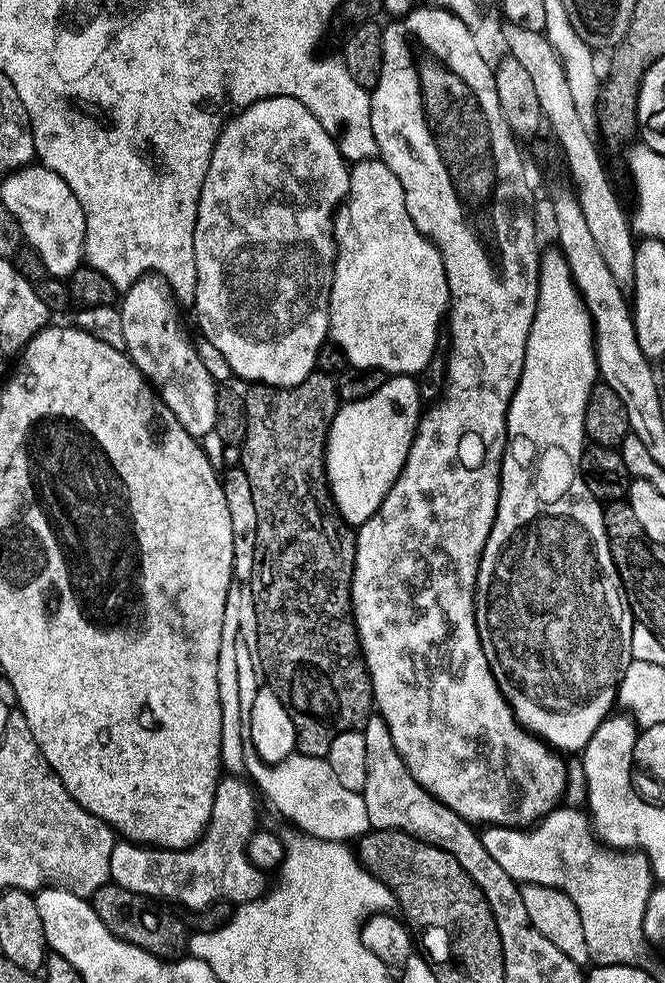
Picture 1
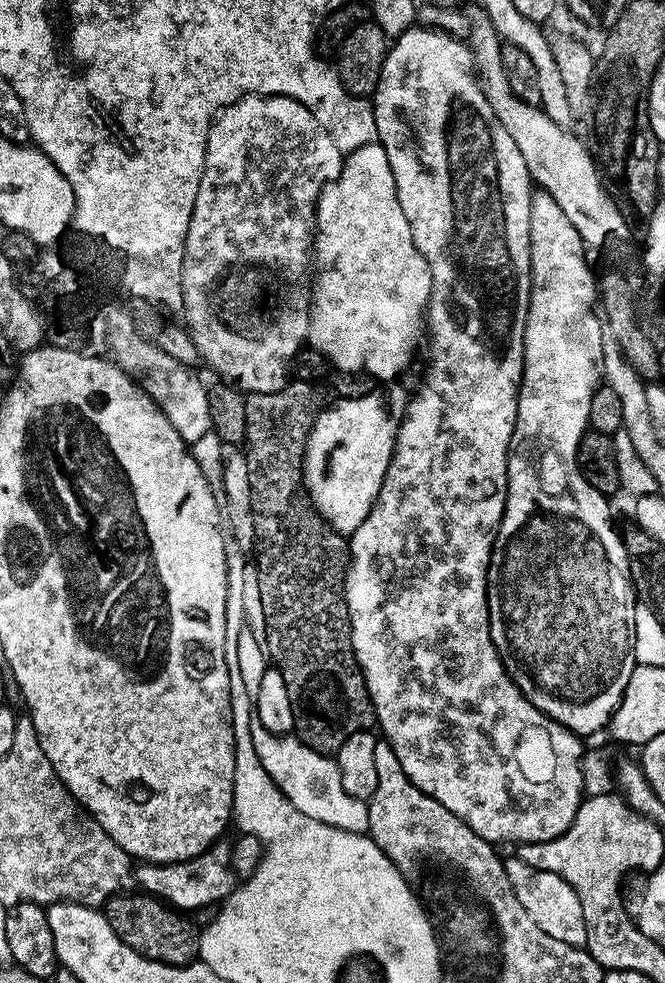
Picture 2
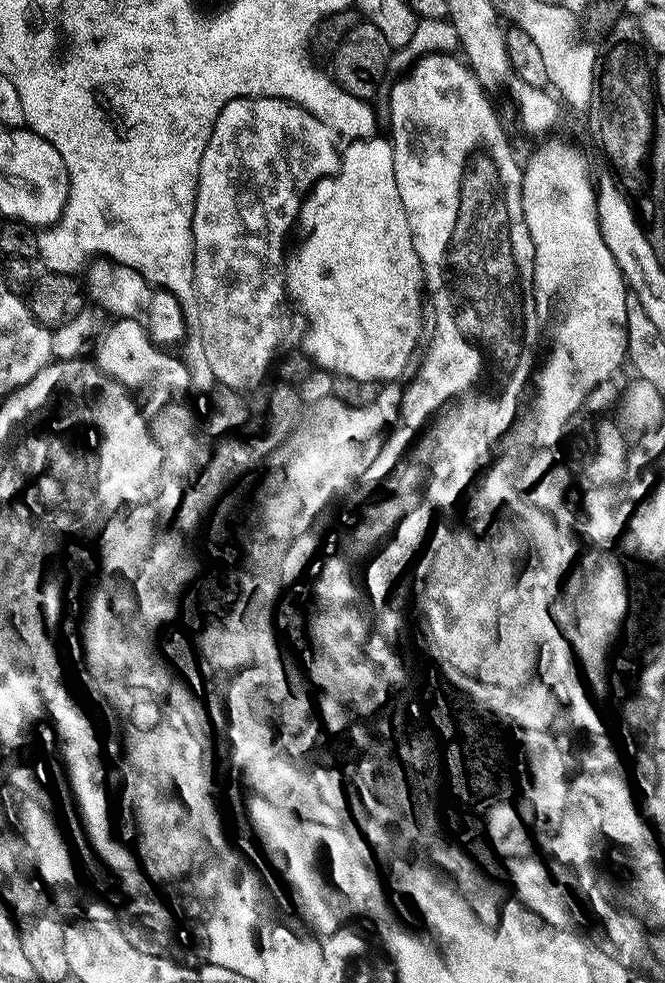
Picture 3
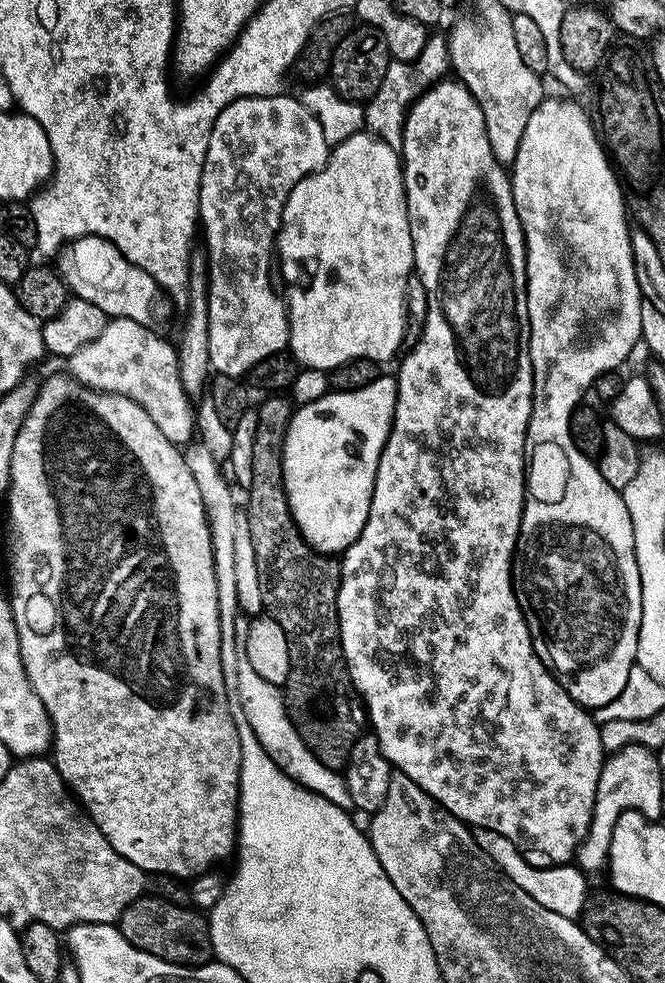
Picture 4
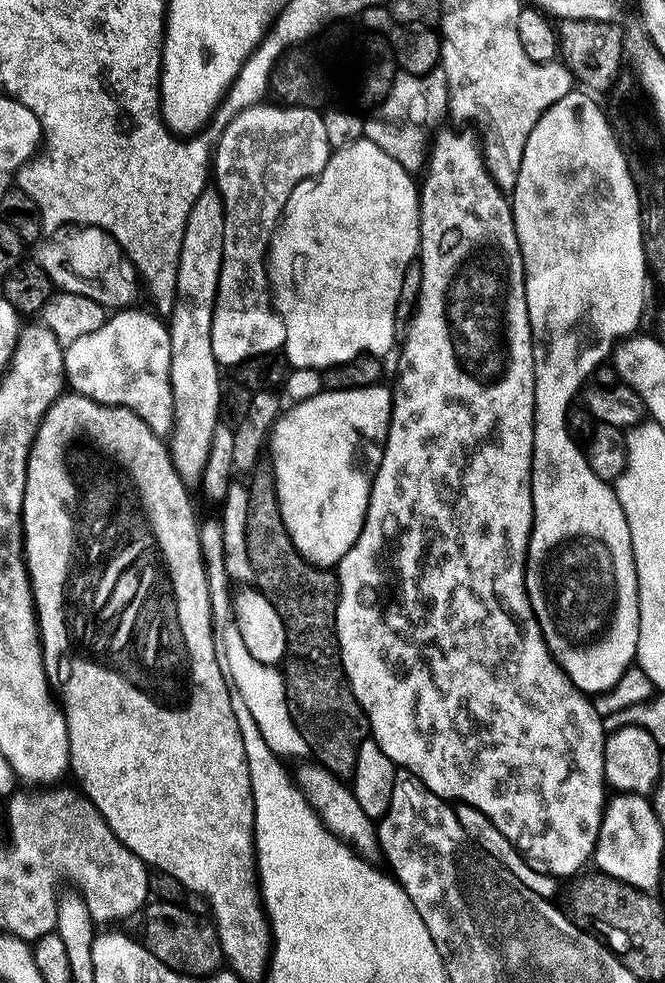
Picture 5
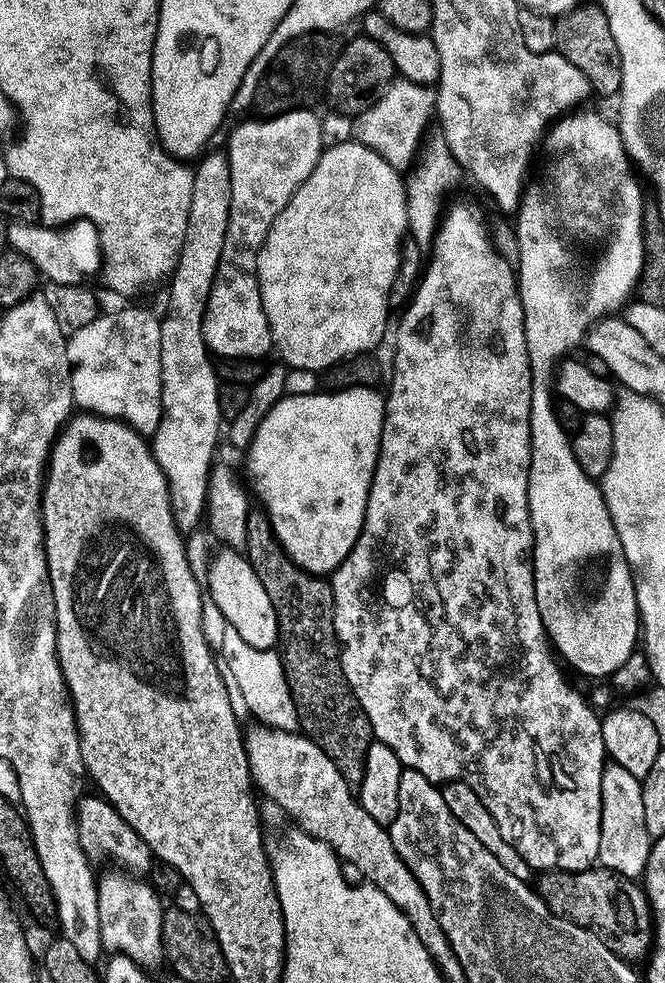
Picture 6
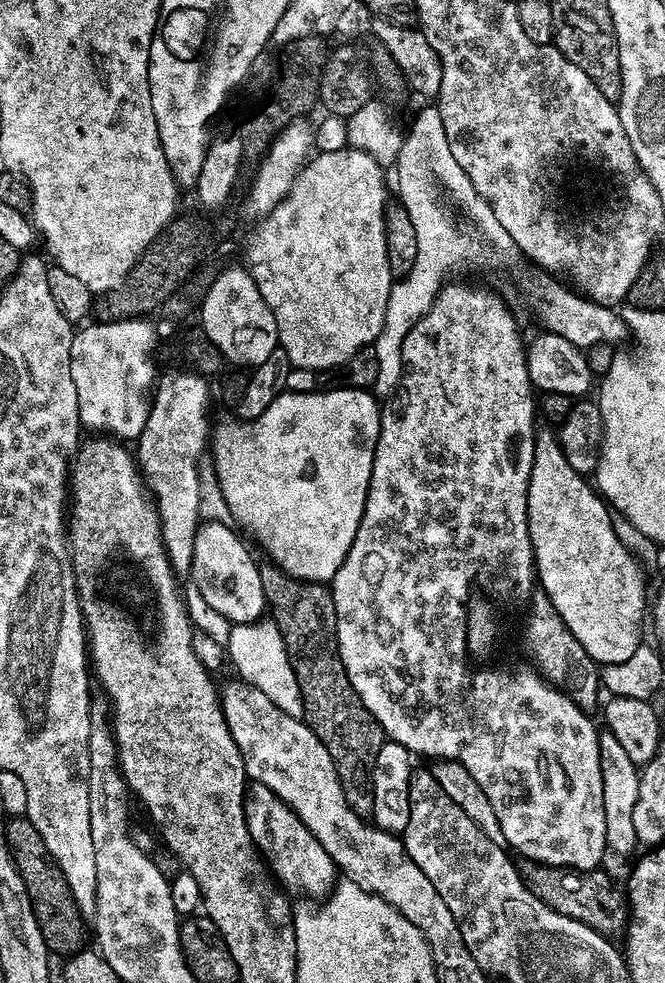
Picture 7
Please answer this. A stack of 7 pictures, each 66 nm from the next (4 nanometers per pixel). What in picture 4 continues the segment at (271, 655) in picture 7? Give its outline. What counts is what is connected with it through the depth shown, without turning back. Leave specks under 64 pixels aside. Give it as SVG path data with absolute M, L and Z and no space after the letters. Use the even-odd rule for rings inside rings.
M247 662L240 665L240 690L245 720L255 732L258 743L283 773L313 794L332 801L340 809L352 812L357 809L348 790L347 781L335 770L324 766L315 752L303 741L287 712L286 699L272 683L259 677Z

